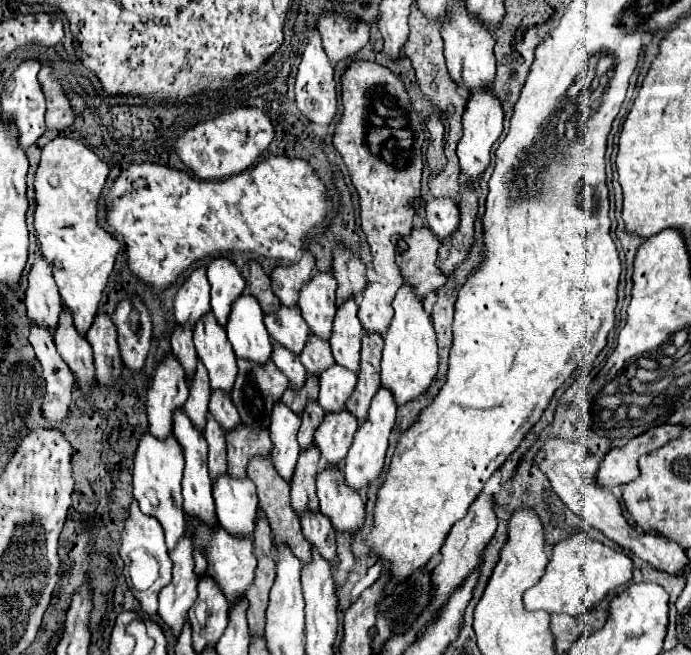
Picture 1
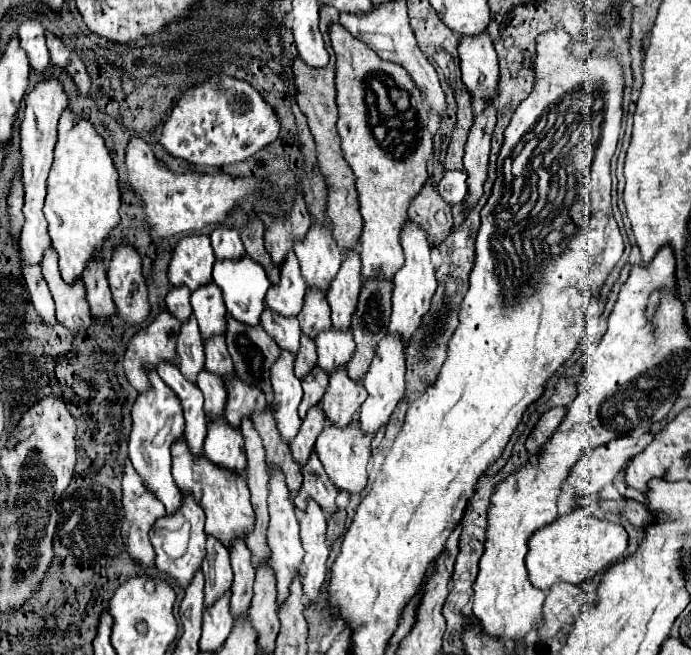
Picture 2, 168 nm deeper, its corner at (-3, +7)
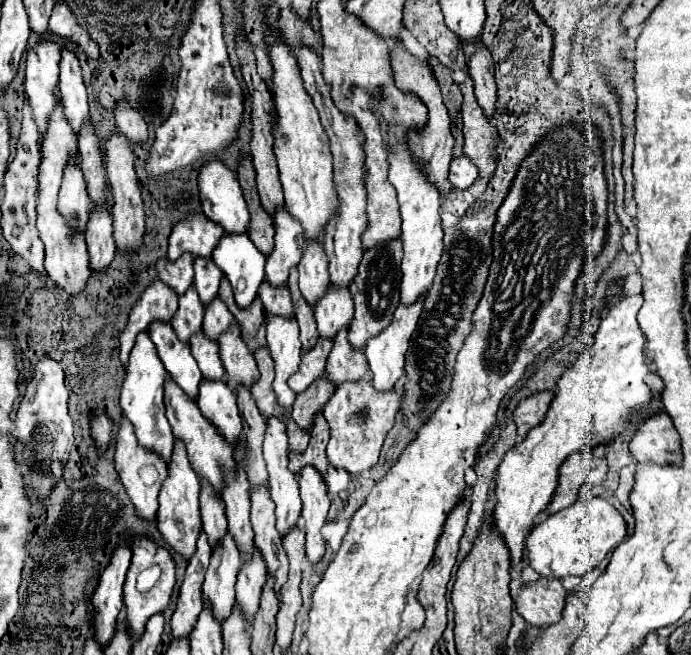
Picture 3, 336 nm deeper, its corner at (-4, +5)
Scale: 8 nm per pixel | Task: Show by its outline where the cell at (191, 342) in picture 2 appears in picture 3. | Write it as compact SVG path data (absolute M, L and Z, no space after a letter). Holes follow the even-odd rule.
M190 285L188 291L178 297L178 309L176 315L172 317L172 327L176 329L182 341L188 341L194 333L200 331L202 317L204 317L204 305L200 303L196 287Z

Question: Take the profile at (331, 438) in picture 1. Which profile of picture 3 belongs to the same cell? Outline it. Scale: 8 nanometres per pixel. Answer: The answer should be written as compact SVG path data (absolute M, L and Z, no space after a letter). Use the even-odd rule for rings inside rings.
M348 329L340 331L334 339L334 347L328 355L326 363L326 375L334 385L340 385L344 381L358 381L368 375L368 363L364 359L364 351L356 351L348 343Z

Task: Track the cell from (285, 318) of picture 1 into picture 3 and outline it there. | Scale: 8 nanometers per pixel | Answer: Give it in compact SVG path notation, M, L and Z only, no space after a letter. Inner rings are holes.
M282 203L274 213L274 229L276 245L266 257L266 279L274 287L278 287L288 281L290 267L300 263L304 247L304 229L292 219L292 215L288 215L286 203Z

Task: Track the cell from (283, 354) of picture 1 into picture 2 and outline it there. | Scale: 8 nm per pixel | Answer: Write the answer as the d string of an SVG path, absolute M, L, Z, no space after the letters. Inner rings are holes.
M265 307L263 315L261 315L261 325L275 339L275 343L281 349L285 349L285 351L289 351L293 355L299 353L301 329L299 329L297 317L281 317L275 311Z

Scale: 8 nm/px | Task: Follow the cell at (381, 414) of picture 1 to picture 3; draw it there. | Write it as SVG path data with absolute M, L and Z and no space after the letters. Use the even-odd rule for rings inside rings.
M424 295L418 299L418 303L412 303L412 305L398 305L398 309L394 311L392 315L392 323L380 331L380 335L374 335L372 339L368 339L366 347L364 347L364 353L368 357L368 365L370 365L370 371L372 371L372 383L376 389L380 391L386 391L386 389L392 389L396 385L396 381L402 377L404 373L404 357L406 357L406 351L408 351L408 341L418 325L418 319L420 319L420 313L424 309Z

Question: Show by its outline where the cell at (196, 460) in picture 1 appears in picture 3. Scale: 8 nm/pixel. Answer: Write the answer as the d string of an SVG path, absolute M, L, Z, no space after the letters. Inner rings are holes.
M152 323L150 339L158 349L158 355L166 367L166 371L174 377L174 381L190 395L198 395L198 383L202 379L200 369L196 367L196 359L192 357L190 345L180 343L176 331L172 331L170 323Z

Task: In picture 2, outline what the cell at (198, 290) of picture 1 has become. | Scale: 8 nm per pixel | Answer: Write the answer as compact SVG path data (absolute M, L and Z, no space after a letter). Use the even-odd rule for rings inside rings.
M189 235L183 237L169 263L169 281L171 285L185 285L193 293L195 289L213 281L211 269L215 255L211 249L209 235Z

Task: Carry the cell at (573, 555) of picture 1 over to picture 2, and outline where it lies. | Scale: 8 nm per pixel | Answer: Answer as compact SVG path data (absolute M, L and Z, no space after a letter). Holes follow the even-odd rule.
M579 507L563 517L559 517L557 521L553 521L551 525L547 525L545 529L539 529L531 541L529 541L529 553L527 553L527 571L529 571L529 579L537 589L551 589L551 585L565 581L571 585L583 585L587 579L593 579L595 575L599 575L601 571L605 571L607 567L611 567L615 561L619 561L621 557L627 555L627 533L619 523L611 523L611 521L601 521L597 517L593 517L589 513L589 507Z

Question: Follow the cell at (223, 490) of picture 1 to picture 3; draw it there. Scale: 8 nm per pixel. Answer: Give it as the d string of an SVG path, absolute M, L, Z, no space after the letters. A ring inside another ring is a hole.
M204 379L200 381L200 391L198 391L198 405L224 435L224 439L234 445L240 439L242 433L242 419L238 415L238 405L236 405L236 393L226 385L226 381L218 379Z

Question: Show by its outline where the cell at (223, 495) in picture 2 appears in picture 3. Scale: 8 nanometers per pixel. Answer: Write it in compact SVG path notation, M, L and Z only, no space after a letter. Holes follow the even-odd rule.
M172 377L166 379L166 387L164 387L164 403L166 403L166 417L172 425L174 437L186 443L186 451L190 457L190 463L194 467L194 471L208 479L214 489L218 491L218 495L222 493L224 481L224 469L234 471L236 463L234 463L234 449L228 447L228 443L224 443L224 439L220 439L220 435L216 435L216 427L212 427L212 423L208 423L208 419L204 419L204 415L200 415L200 407L196 407L196 403L192 403L192 399L188 399L188 395L184 395L184 391L180 391L180 387L176 387L176 381Z

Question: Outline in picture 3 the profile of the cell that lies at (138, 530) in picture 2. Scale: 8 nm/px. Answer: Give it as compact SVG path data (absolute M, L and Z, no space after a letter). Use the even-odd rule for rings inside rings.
M124 417L120 423L120 429L116 433L114 463L116 463L116 471L128 491L132 503L136 505L138 515L144 519L154 519L156 511L158 511L158 493L162 487L162 479L166 477L166 463L164 463L164 459L160 459L160 455L152 455L152 451L144 451L144 447L140 447L140 443L136 443L132 423L128 423L128 419L124 419Z

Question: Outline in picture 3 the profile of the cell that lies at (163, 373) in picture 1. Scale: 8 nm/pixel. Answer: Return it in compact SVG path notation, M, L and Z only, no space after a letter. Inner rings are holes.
M154 281L146 287L146 291L136 301L136 307L132 307L128 325L120 335L120 359L124 365L128 363L128 355L130 349L134 347L136 335L140 331L146 331L150 323L156 319L170 321L172 315L176 313L176 305L178 305L178 295L166 283Z

